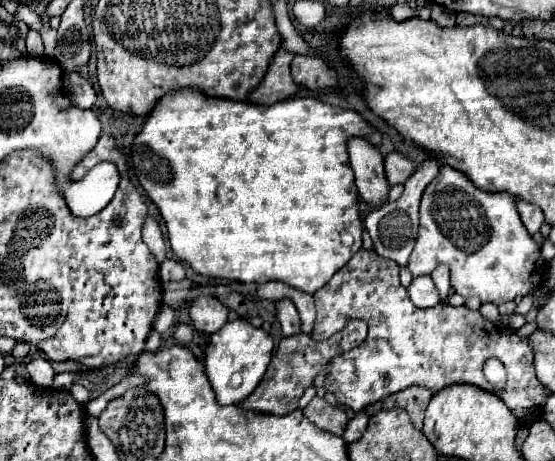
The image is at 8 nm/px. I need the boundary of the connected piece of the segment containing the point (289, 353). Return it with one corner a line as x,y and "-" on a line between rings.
352,320
348,322
338,334
324,342
312,342
308,334
294,334
290,338
282,338
260,386
240,404
244,410
254,410
260,414
288,414
298,408
298,400
304,394
308,386
312,386
314,376
322,370
324,362
334,358
340,352
348,352
354,346
358,346
366,338
366,324
362,320

